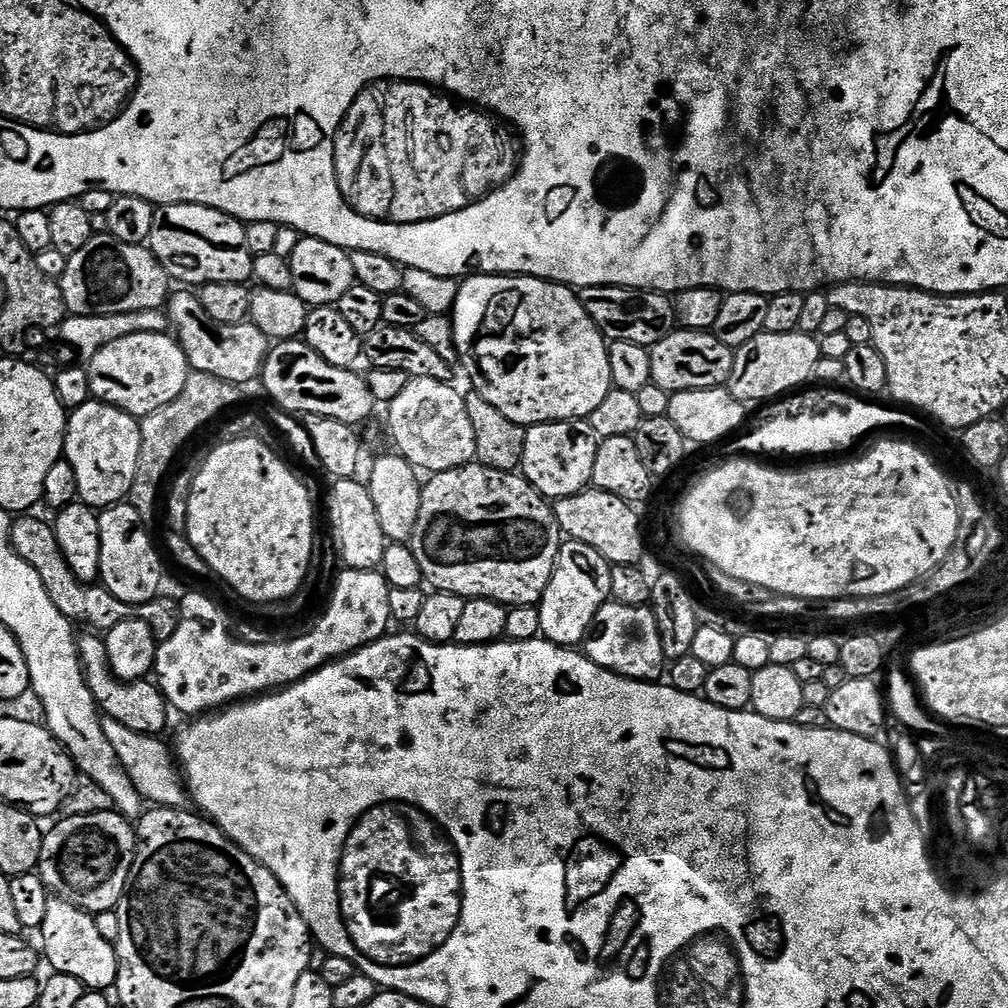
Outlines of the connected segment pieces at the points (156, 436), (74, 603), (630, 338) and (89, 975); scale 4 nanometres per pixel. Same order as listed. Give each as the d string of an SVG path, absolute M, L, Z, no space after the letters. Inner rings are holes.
M192 372L186 382L186 387L182 389L182 394L178 394L178 398L174 398L174 402L170 402L166 406L162 406L162 410L154 410L154 414L143 417L140 420L140 433L142 434L142 446L138 454L138 470L134 474L134 486L128 492L127 503L134 506L134 510L138 510L138 514L142 514L145 522L151 522L156 516L156 503L161 503L162 488L160 492L160 483L169 475L168 467L176 460L176 455L184 448L184 443L191 438L195 432L200 432L215 416L223 414L227 408L232 408L235 404L240 404L243 400L252 400L256 395L261 395L262 384L259 379L250 382L226 382L222 378L218 378L214 374L206 374L205 372Z
M20 514L13 519L10 542L18 554L18 558L22 558L26 562L30 562L30 566L34 566L34 571L38 574L38 578L42 578L42 586L46 586L54 606L58 606L58 610L62 610L64 617L71 620L73 625L85 624L88 627L85 629L91 630L93 633L106 634L110 630L114 630L114 626L118 626L118 622L134 619L138 622L146 622L146 626L150 626L157 641L172 637L174 630L178 630L180 609L175 599L157 598L145 604L130 605L114 598L114 594L110 594L110 590L106 590L104 585L99 582L82 583L70 570L70 566L58 546L55 527L49 521L47 524L46 521L39 520L36 514Z
M590 286L579 289L578 295L582 302L582 310L590 314L594 326L598 326L604 339L609 342L634 342L650 350L677 327L673 297L663 292L650 292L643 288Z
M59 898L49 899L46 906L46 922L42 922L38 932L39 935L44 935L44 952L42 948L42 956L43 959L44 956L48 959L48 964L52 967L51 971L53 973L78 978L78 982L82 982L85 989L88 990L108 990L115 985L116 950L110 942L106 942L106 938L102 938L102 934L98 934L96 917L93 913L83 912L78 906Z

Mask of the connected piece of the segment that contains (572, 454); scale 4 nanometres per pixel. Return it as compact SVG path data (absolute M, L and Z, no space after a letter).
M556 420L552 424L533 424L526 434L528 451L522 454L520 468L541 496L555 502L585 491L592 483L594 458L600 440L587 420Z

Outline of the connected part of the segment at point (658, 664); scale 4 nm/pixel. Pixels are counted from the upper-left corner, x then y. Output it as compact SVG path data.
M609 599L598 610L598 614L594 614L594 622L590 622L590 630L584 636L582 651L590 662L628 680L656 682L666 672L658 618L646 604L622 606L622 602Z

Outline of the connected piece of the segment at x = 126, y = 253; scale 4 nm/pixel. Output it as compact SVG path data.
M93 234L78 254L69 256L66 270L58 283L65 309L74 316L163 309L170 295L168 272L157 262L151 248L118 242L118 238L107 234Z

